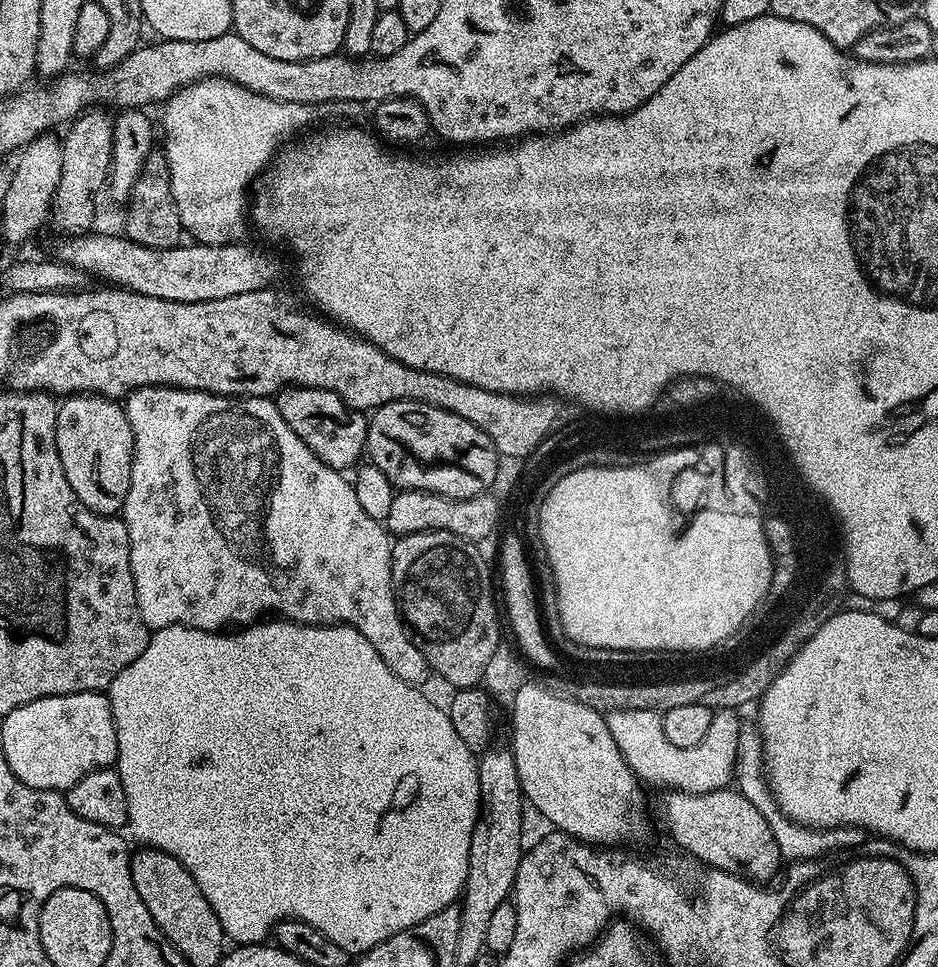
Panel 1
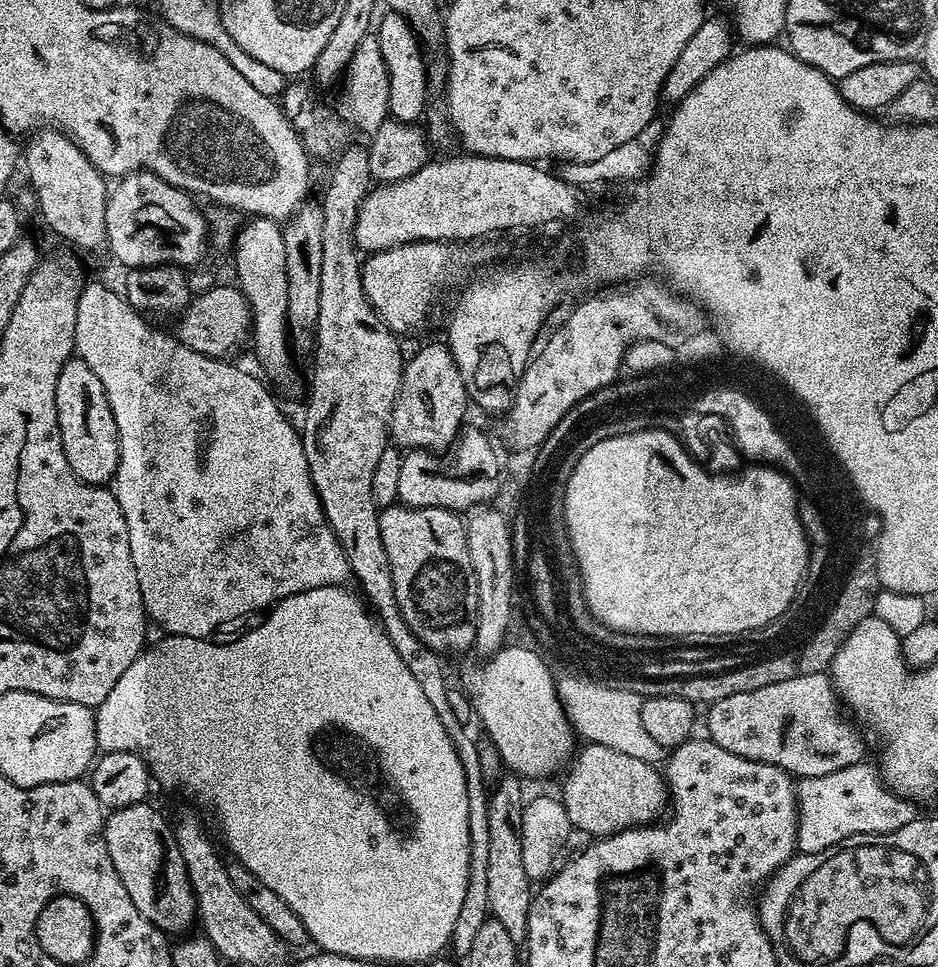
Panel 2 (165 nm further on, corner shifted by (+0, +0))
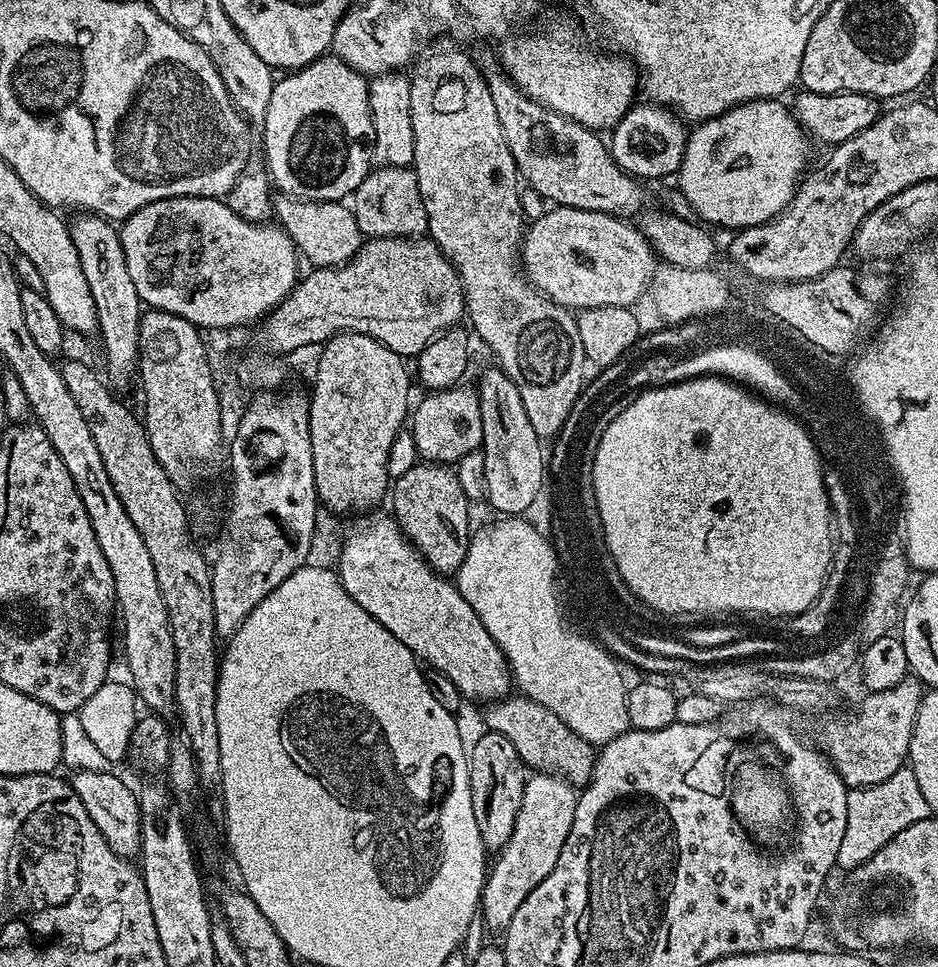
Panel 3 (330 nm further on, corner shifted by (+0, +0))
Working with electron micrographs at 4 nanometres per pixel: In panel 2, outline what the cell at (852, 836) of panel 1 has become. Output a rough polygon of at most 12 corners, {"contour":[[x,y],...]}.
{"contour":[[868,762],[803,777],[796,845],[821,852],[918,816]]}

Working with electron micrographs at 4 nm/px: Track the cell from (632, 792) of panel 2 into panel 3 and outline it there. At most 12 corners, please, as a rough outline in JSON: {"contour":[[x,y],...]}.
{"contour":[[523,694],[485,708],[483,727],[510,738],[540,774],[584,786],[597,749]]}

